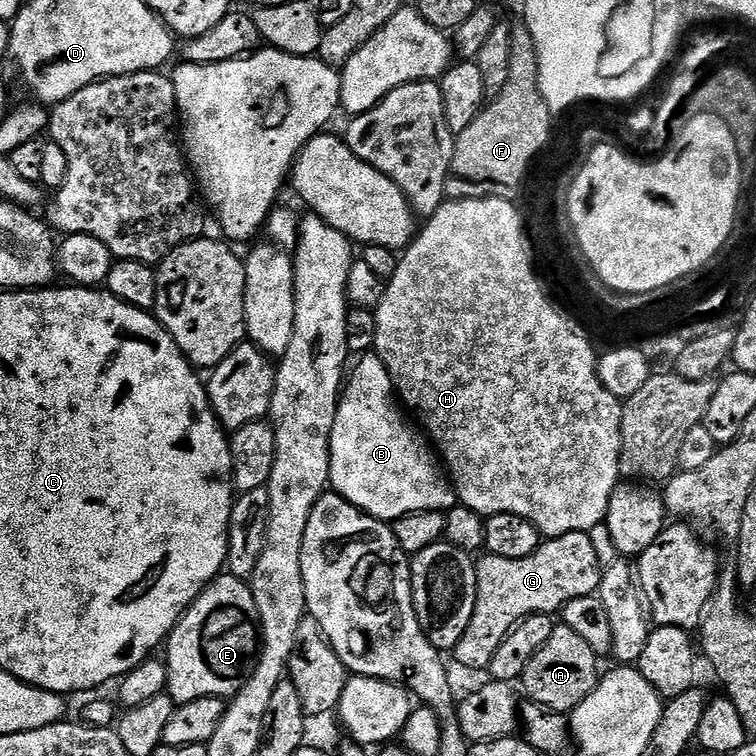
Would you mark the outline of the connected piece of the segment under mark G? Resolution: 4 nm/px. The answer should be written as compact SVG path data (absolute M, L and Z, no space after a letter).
M571 532L545 539L530 554L530 558L498 558L487 554L476 560L476 605L474 618L470 618L470 626L466 626L466 634L462 634L462 642L454 649L454 657L464 668L480 668L486 670L490 666L490 658L494 658L494 650L502 646L516 625L521 624L527 616L547 616L563 610L574 598L595 596L600 591L602 565L598 558L598 550L594 550L591 535L586 532Z

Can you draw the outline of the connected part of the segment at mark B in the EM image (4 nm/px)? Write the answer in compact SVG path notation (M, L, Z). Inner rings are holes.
M364 354L357 360L360 361L357 362L356 369L353 372L351 369L343 385L340 405L334 418L334 430L330 442L331 487L342 499L349 500L367 516L375 516L377 520L385 522L394 522L415 512L447 513L458 503L456 490L445 481L445 485L440 481L442 468L433 445L415 427L412 429L408 425L409 417L398 403L398 393L393 388L390 374L380 361L380 357L375 354Z

